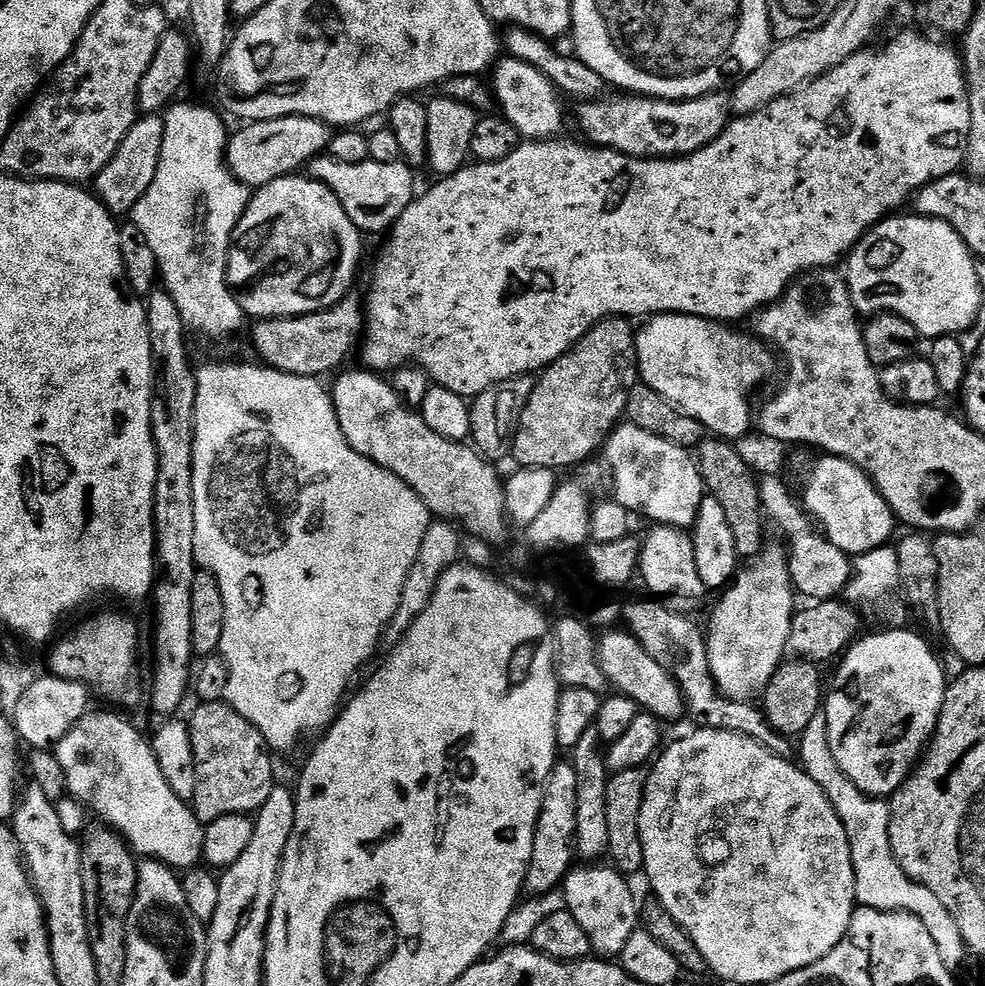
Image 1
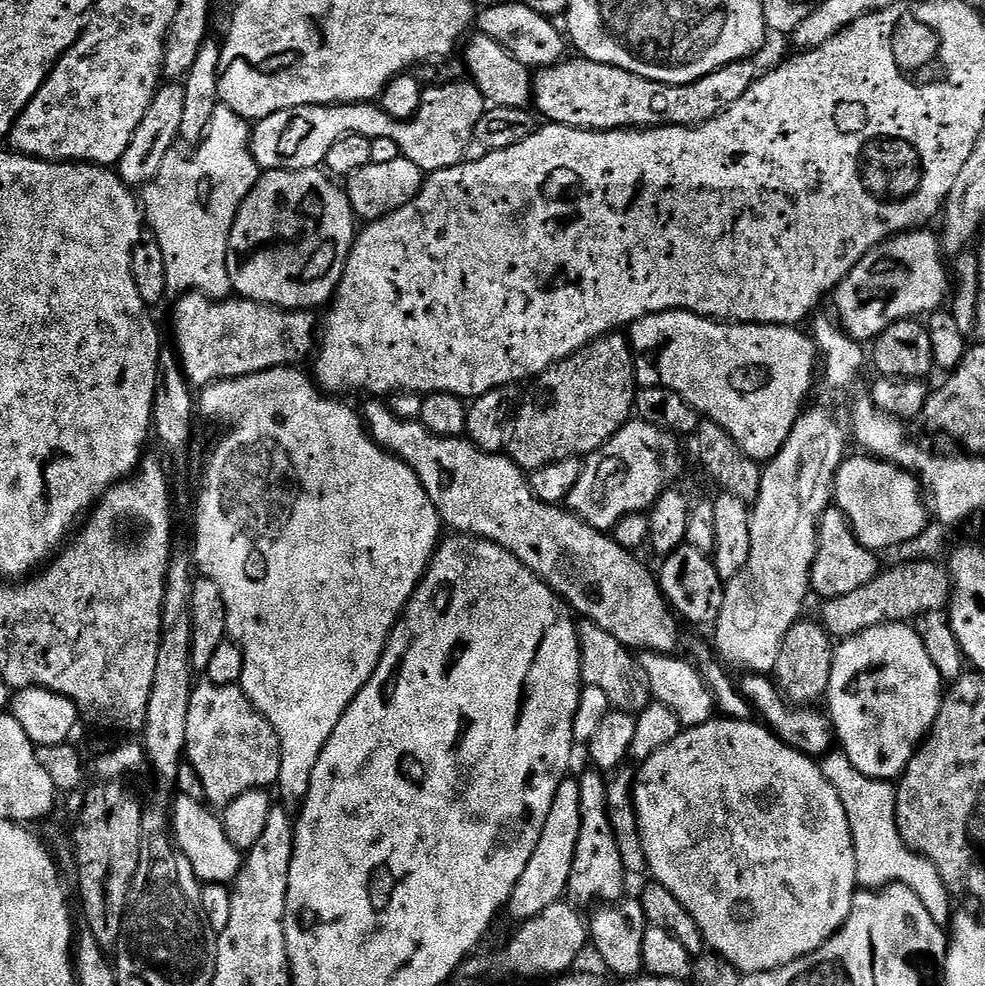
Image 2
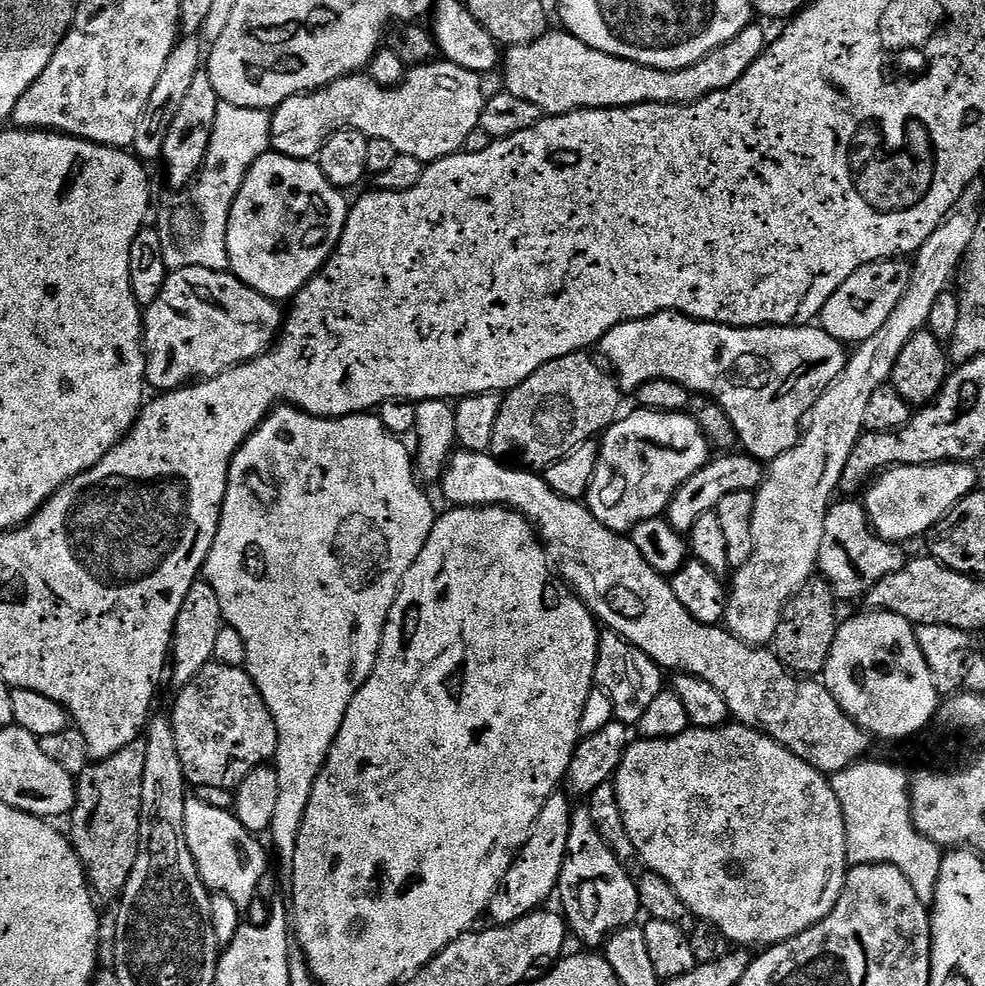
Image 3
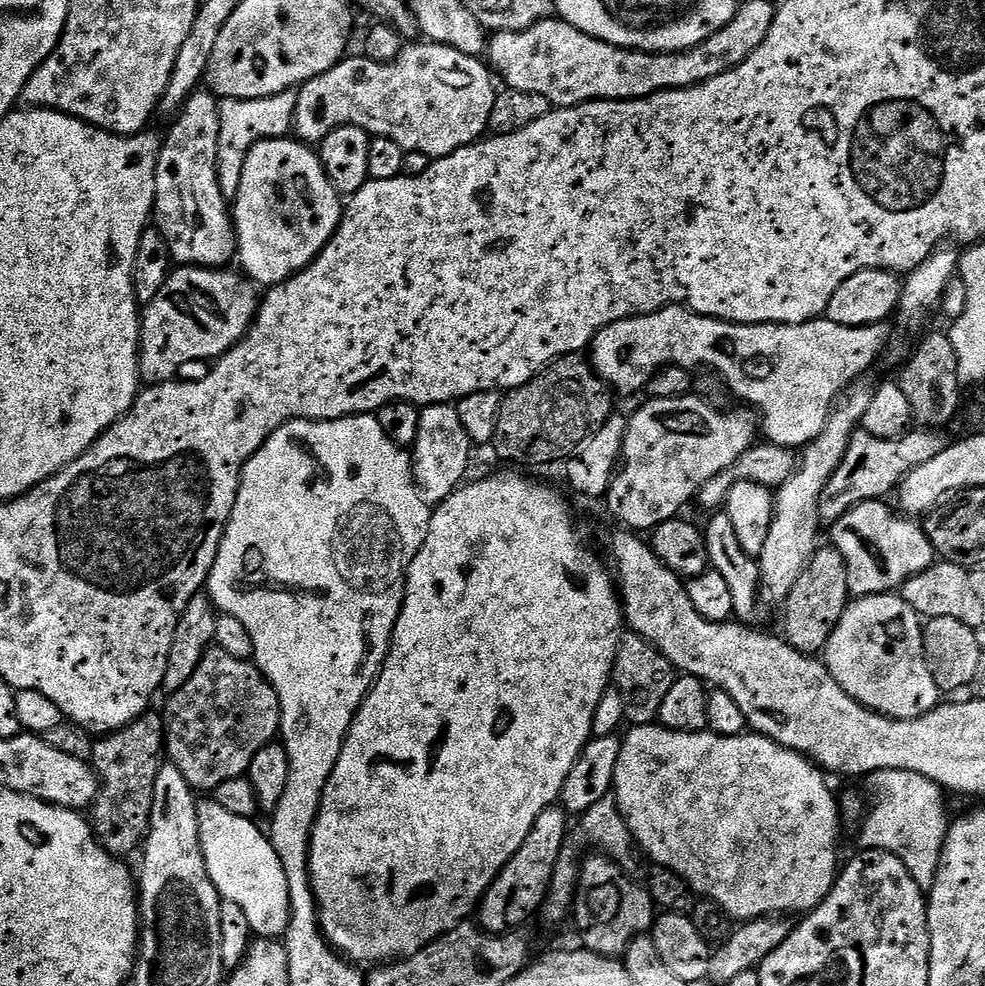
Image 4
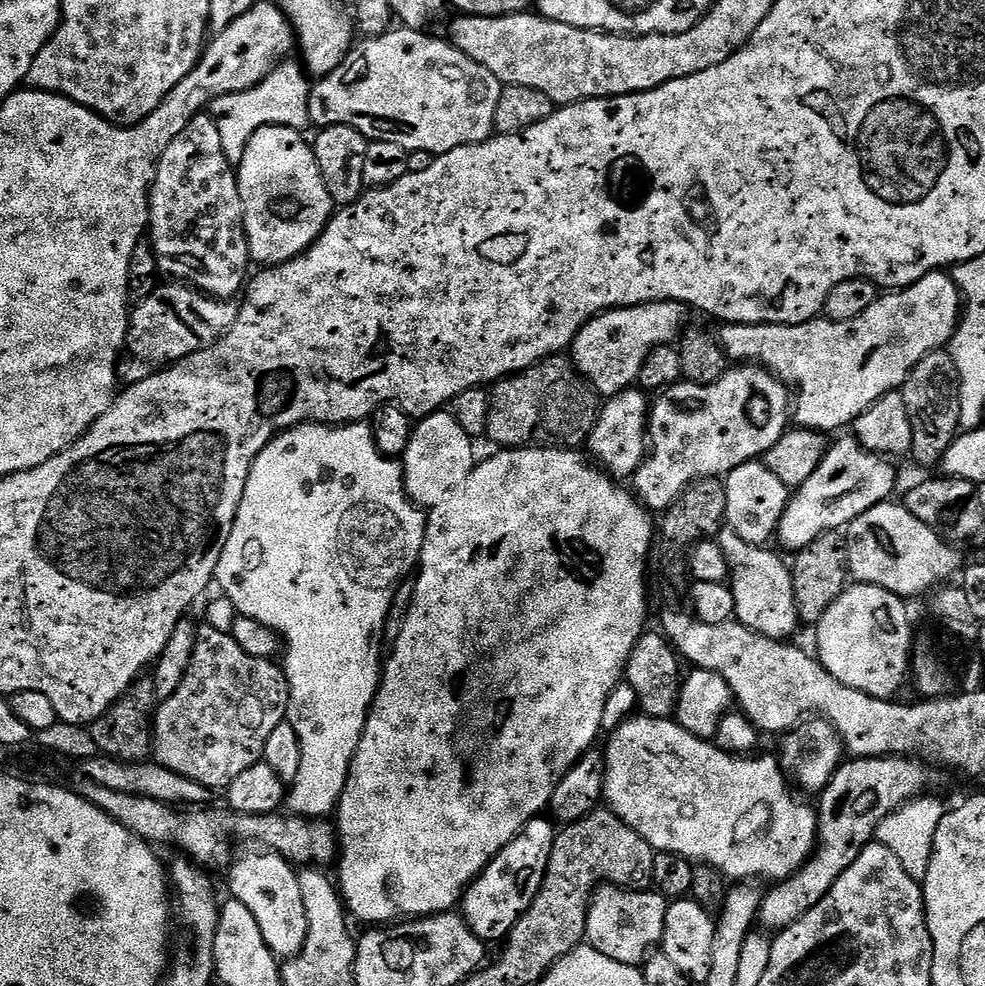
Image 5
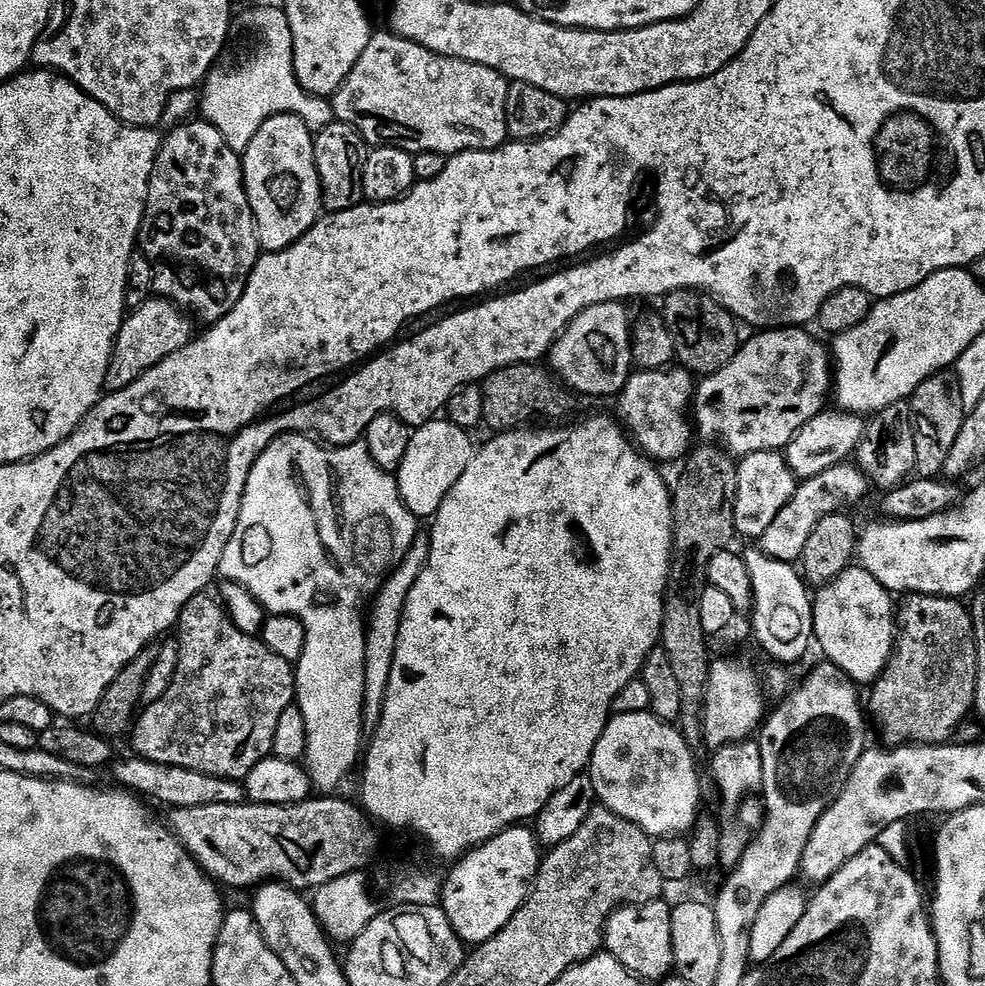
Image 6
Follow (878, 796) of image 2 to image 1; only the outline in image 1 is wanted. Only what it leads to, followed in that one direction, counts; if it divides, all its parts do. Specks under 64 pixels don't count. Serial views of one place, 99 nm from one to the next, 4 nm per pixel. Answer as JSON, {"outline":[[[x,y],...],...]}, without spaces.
{"outline":[[[824,711],[814,714],[810,726],[798,738],[798,760],[806,774],[822,786],[826,798],[830,798],[830,806],[838,814],[842,826],[846,830],[846,838],[850,842],[850,858],[854,866],[854,882],[856,883],[856,903],[861,908],[873,908],[883,912],[909,912],[922,918],[922,926],[930,930],[930,938],[938,946],[938,954],[942,954],[942,962],[950,969],[958,966],[966,957],[964,939],[958,930],[958,922],[926,890],[926,886],[916,883],[900,869],[894,858],[894,850],[890,846],[890,810],[889,801],[884,798],[867,796],[834,762],[834,754],[828,741],[828,719]]]}

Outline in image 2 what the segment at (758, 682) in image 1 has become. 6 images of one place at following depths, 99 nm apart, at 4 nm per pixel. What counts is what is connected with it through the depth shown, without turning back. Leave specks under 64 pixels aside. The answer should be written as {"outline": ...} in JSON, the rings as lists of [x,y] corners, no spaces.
{"outline":[[[811,408],[796,419],[794,430],[790,438],[786,438],[779,454],[763,465],[760,493],[750,508],[750,562],[746,562],[742,574],[727,581],[722,614],[718,614],[714,625],[714,648],[719,659],[725,665],[737,664],[745,668],[743,671],[748,674],[768,674],[775,669],[784,635],[801,619],[804,599],[810,596],[820,515],[833,503],[836,475],[849,451],[849,429],[847,432],[840,425],[839,418],[830,409]]]}

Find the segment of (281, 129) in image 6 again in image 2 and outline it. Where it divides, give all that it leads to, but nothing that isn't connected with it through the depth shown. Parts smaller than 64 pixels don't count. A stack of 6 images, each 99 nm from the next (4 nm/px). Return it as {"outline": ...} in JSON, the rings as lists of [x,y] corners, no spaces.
{"outline":[[[314,168],[297,172],[278,170],[261,175],[260,181],[240,203],[228,239],[226,266],[232,292],[237,297],[285,310],[316,310],[319,304],[327,305],[336,295],[352,243],[358,235],[358,220],[352,203],[348,201],[347,191],[331,182],[336,183]]]}

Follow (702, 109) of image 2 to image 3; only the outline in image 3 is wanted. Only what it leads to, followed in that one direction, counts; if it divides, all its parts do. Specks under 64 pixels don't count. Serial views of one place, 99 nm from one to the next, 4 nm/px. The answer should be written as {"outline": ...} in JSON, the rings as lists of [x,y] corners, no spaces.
{"outline":[[[759,22],[747,24],[730,42],[726,42],[718,50],[714,50],[706,58],[702,58],[694,66],[686,66],[682,70],[654,70],[650,66],[642,66],[638,62],[623,60],[610,54],[602,54],[602,50],[594,50],[586,46],[574,34],[566,30],[549,30],[542,38],[529,44],[513,44],[503,53],[502,73],[503,87],[518,98],[526,98],[526,102],[534,102],[549,116],[564,116],[567,112],[577,112],[583,108],[629,108],[639,104],[693,104],[696,100],[706,98],[718,90],[726,90],[758,62],[770,43],[770,36],[764,33]]]}

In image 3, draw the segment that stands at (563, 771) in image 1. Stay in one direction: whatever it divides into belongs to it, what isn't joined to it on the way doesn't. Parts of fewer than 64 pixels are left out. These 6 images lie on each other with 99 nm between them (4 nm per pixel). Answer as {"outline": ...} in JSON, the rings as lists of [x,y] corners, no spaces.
{"outline":[[[558,790],[546,802],[546,806],[542,806],[542,814],[538,814],[536,827],[516,853],[516,860],[492,899],[490,916],[496,919],[493,921],[497,925],[518,922],[526,918],[526,914],[543,909],[547,905],[544,903],[551,896],[553,899],[564,875],[564,862],[568,859],[568,843],[574,811],[574,804],[571,802],[573,803],[563,791]]]}

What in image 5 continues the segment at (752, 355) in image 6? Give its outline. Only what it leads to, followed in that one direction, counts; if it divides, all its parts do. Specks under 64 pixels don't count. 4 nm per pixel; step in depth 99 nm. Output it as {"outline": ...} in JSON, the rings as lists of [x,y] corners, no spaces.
{"outline":[[[732,366],[713,384],[681,382],[661,391],[650,408],[650,451],[643,466],[636,471],[635,495],[645,508],[660,514],[686,491],[692,481],[724,478],[749,460],[760,460],[768,453],[770,446],[774,446],[774,442],[789,431],[793,404],[788,385],[759,366]]]}

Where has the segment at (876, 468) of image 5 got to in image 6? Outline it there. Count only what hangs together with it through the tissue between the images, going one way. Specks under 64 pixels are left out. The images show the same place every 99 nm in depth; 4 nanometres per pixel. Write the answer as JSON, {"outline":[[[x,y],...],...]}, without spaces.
{"outline":[[[852,462],[839,464],[830,470],[822,470],[818,478],[803,481],[790,498],[790,502],[786,502],[786,506],[778,510],[778,518],[774,518],[769,528],[758,537],[760,551],[770,558],[778,558],[778,562],[795,565],[802,550],[806,550],[806,541],[810,534],[814,534],[814,526],[818,526],[822,518],[835,512],[844,512],[851,504],[858,503],[867,494],[868,488],[870,489],[868,477]]]}

